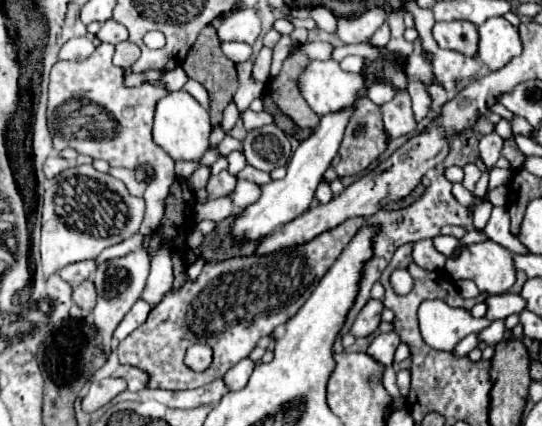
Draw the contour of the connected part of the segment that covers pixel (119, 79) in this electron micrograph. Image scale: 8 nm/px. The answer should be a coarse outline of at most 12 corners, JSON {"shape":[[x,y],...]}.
{"shape":[[113,46],[57,62],[47,122],[57,152],[151,166],[139,232],[157,230],[175,178],[151,138],[169,92],[125,86]]}

